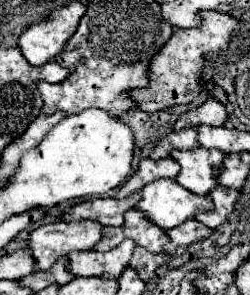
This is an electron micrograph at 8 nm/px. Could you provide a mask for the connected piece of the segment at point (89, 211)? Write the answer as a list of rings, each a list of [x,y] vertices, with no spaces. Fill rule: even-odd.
[[[132,193],[124,199],[96,197],[90,201],[76,203],[70,209],[70,215],[72,215],[72,219],[90,219],[90,221],[96,221],[100,225],[120,227],[124,223],[124,211],[132,209],[138,201],[140,201],[140,193]]]

